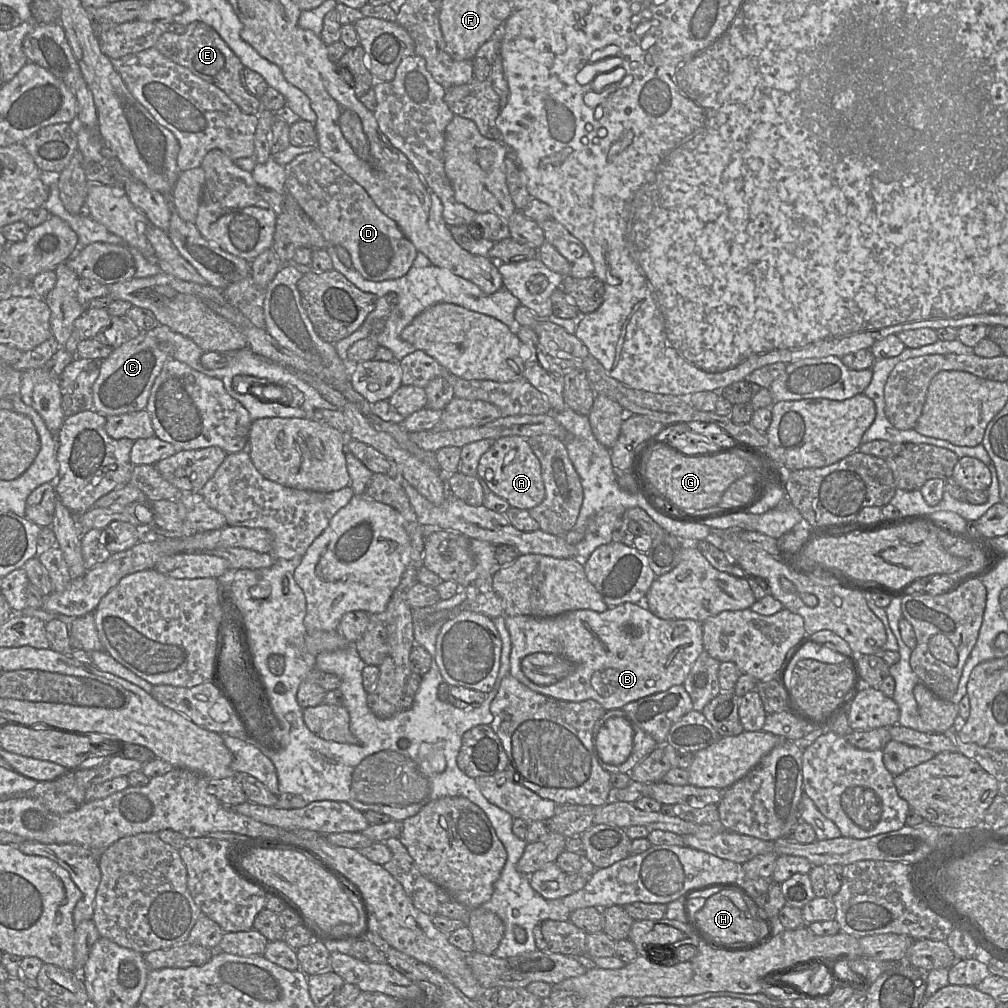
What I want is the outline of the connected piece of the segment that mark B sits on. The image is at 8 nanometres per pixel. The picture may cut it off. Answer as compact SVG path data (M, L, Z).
M623 603L610 607L606 611L596 612L580 609L558 614L551 618L536 618L531 616L506 616L505 623L511 639L510 674L531 690L564 701L579 702L595 700L605 710L622 708L629 702L643 697L663 692L675 685L683 685L692 665L704 651L702 641L702 623L692 619L665 620L655 616L643 603Z

